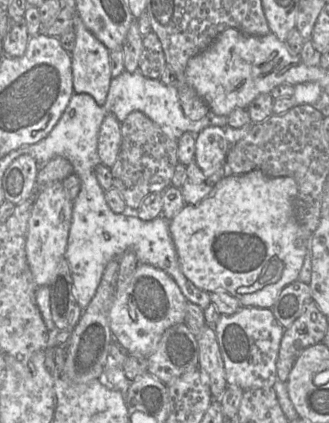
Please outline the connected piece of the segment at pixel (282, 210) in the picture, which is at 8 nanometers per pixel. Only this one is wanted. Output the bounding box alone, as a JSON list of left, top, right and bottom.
[169,170,313,308]

